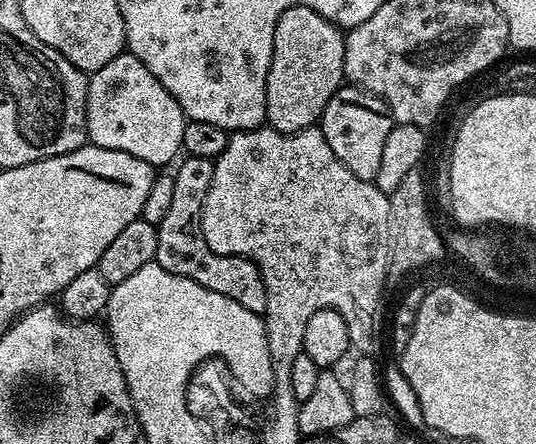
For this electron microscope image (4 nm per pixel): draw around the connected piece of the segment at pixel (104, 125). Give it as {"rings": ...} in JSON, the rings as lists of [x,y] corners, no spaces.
{"rings":[[[122,51],[89,77],[87,131],[89,141],[94,145],[127,151],[127,155],[135,155],[135,159],[143,159],[143,163],[165,167],[176,153],[182,152],[186,120],[167,87],[163,87],[163,83],[159,83],[159,79],[155,79],[131,52]]]}

